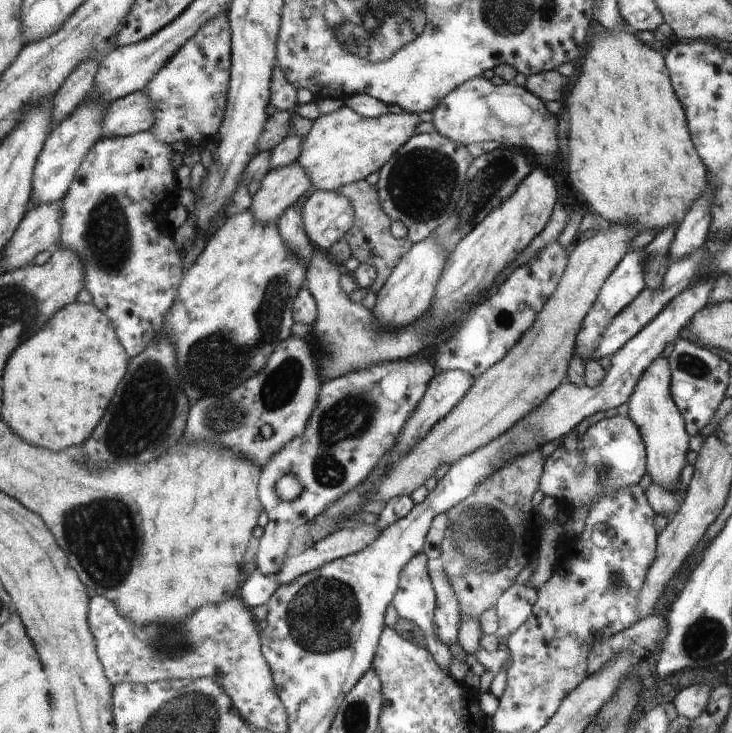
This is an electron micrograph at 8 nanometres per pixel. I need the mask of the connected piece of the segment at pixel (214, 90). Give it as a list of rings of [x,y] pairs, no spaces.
[[[226,13],[213,19],[205,25],[196,36],[189,40],[180,51],[170,60],[146,88],[155,112],[155,123],[151,128],[157,139],[166,144],[180,142],[180,140],[204,140],[208,136],[218,133],[218,128],[224,122],[226,108],[226,94],[230,82],[230,64],[232,52],[230,51],[230,23]]]

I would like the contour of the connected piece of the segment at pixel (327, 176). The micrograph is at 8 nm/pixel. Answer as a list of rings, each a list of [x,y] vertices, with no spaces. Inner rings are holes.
[[[344,104],[338,110],[314,120],[296,161],[307,170],[311,184],[317,189],[337,191],[347,184],[365,180],[372,172],[380,171],[413,138],[420,122],[422,120],[418,113],[386,111],[379,117],[370,118]]]

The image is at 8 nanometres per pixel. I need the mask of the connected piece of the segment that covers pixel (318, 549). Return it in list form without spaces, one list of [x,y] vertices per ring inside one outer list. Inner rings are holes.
[[[365,523],[353,529],[338,529],[324,540],[308,547],[302,554],[286,558],[281,572],[277,573],[279,587],[292,583],[305,572],[319,569],[324,563],[361,551],[373,543],[378,535],[374,523]]]

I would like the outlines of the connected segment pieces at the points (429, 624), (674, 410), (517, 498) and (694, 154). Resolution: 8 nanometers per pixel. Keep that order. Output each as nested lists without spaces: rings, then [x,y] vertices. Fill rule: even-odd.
[[[422,550],[406,563],[404,570],[401,572],[401,579],[398,582],[398,588],[393,596],[392,603],[394,608],[396,608],[399,618],[415,622],[423,630],[427,651],[433,655],[433,659],[437,661],[437,665],[448,673],[450,664],[454,658],[449,646],[438,642],[434,634],[433,616],[437,598],[430,580],[430,575],[428,574],[427,562],[426,553]]]
[[[658,358],[646,370],[646,374],[630,395],[628,408],[628,416],[634,420],[644,437],[648,451],[648,474],[652,482],[667,489],[674,489],[686,464],[690,436],[687,430],[684,430],[684,416],[673,400],[672,369],[668,360]]]
[[[540,448],[535,449],[529,452],[528,455],[522,455],[514,463],[506,466],[506,468],[496,472],[490,479],[486,479],[472,495],[468,495],[460,503],[455,504],[447,510],[448,522],[441,542],[440,560],[443,562],[444,572],[447,574],[447,579],[450,581],[459,602],[459,611],[462,614],[462,618],[470,617],[471,619],[477,619],[485,610],[495,608],[501,596],[513,586],[516,576],[520,574],[520,571],[526,565],[531,564],[532,558],[538,553],[538,538],[540,533],[536,533],[536,524],[534,524],[534,516],[532,516],[532,496],[538,490],[538,480],[541,480],[540,474],[544,474],[544,466],[545,456],[542,456]]]
[[[598,26],[594,35],[594,40],[587,48],[586,56],[584,56],[584,65],[580,70],[580,76],[572,88],[567,101],[564,103],[564,111],[562,115],[565,118],[565,132],[567,133],[569,154],[566,157],[569,163],[569,179],[570,185],[574,191],[580,192],[586,204],[593,212],[609,220],[612,225],[622,225],[634,229],[635,233],[644,232],[644,230],[654,230],[657,234],[664,231],[668,227],[678,225],[690,212],[696,200],[705,194],[709,186],[708,169],[705,161],[701,159],[701,155],[697,152],[696,146],[693,144],[692,133],[689,131],[688,117],[685,115],[685,107],[678,100],[676,90],[670,86],[671,76],[668,76],[667,66],[664,66],[664,58],[662,54],[646,48],[638,37],[630,35],[624,31],[610,32],[606,27]]]

